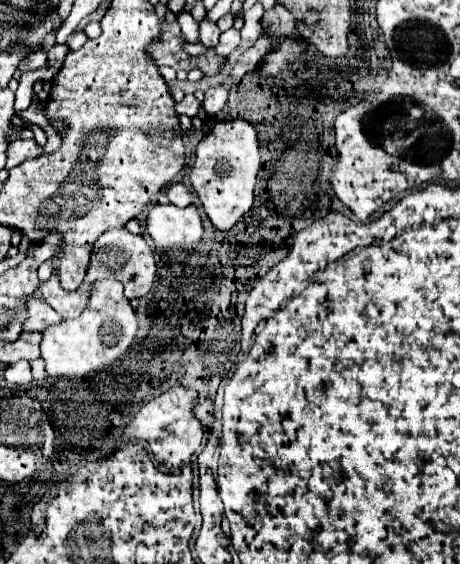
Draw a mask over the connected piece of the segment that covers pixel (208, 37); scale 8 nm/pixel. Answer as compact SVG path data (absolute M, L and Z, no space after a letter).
M200 21L200 43L204 47L216 47L220 37L220 29L216 23L210 21Z

